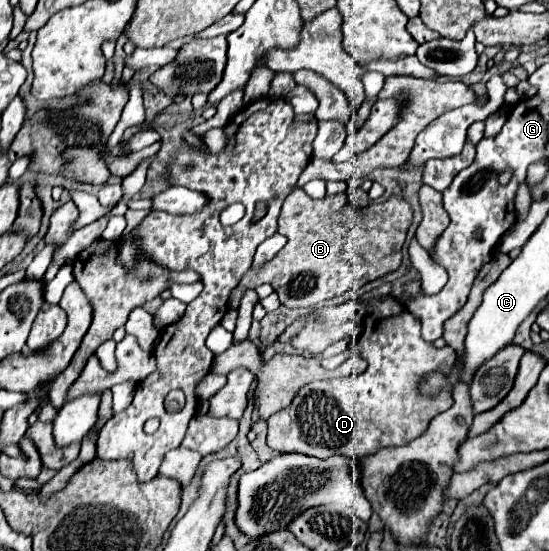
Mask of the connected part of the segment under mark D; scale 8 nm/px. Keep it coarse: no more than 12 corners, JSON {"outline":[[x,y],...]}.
{"outline":[[365,299],[361,375],[311,381],[267,445],[319,459],[407,445],[447,411],[417,383],[455,351]]}

